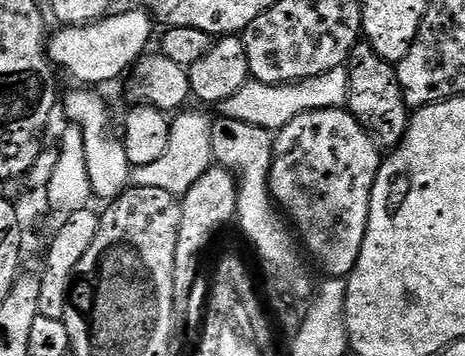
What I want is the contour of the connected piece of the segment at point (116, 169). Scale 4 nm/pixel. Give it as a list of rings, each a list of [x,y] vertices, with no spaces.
[[[87,86],[72,87],[72,92],[67,97],[62,97],[61,112],[68,117],[70,123],[76,124],[83,131],[85,138],[85,162],[89,166],[89,182],[91,183],[91,195],[96,201],[110,202],[116,200],[122,192],[127,191],[131,184],[133,167],[126,157],[122,139],[113,137],[107,133],[107,127],[111,120],[107,117],[107,104],[98,96],[98,91]]]

